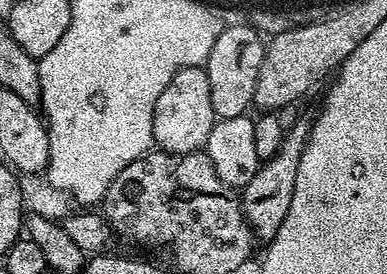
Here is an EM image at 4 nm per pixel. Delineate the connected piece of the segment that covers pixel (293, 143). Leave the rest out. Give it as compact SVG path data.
M297 118L295 125L285 128L285 136L279 149L270 159L264 160L255 177L251 177L251 181L240 188L239 198L245 212L245 222L258 240L273 239L275 233L279 233L279 225L283 225L283 217L287 217L287 209L291 209L291 196L295 194L295 176L299 173L299 161L303 157L303 149L312 128L312 118Z

